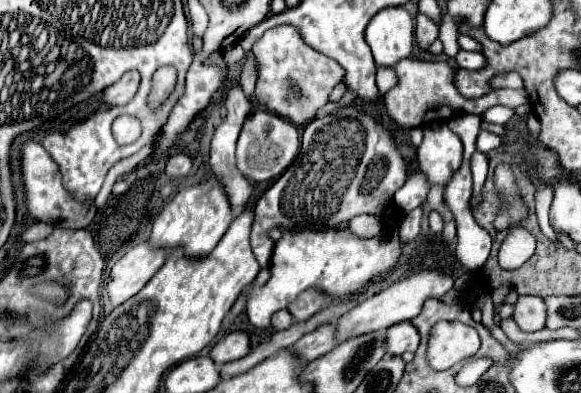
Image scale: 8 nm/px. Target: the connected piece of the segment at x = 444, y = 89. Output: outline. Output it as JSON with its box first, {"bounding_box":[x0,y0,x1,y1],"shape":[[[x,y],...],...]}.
{"bounding_box":[384,58,528,128],"shape":[[[406,58],[402,62],[398,62],[398,66],[394,66],[400,82],[384,94],[384,106],[388,110],[388,114],[392,116],[392,120],[396,120],[402,128],[416,128],[420,124],[426,124],[426,114],[430,112],[440,112],[442,106],[448,106],[448,118],[454,112],[468,112],[468,114],[478,114],[482,116],[482,112],[486,112],[488,108],[496,106],[496,104],[504,104],[510,108],[516,108],[520,104],[528,104],[528,92],[526,88],[522,90],[512,90],[512,88],[500,88],[500,90],[492,90],[488,94],[484,94],[478,100],[466,100],[464,96],[460,96],[452,84],[452,76],[454,76],[454,68],[444,62],[444,60],[432,60],[432,62],[424,62],[424,60],[412,60]]]}

